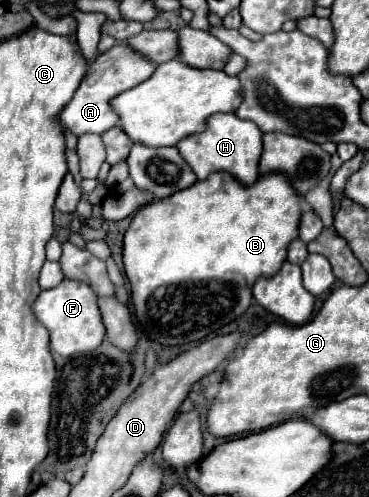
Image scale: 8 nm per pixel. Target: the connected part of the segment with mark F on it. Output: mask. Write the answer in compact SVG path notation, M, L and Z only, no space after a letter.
M64 279L56 287L40 291L36 301L32 303L32 313L48 329L50 349L64 357L72 357L78 353L90 353L98 349L100 343L104 341L106 333L104 333L104 323L100 321L98 295L80 281Z

